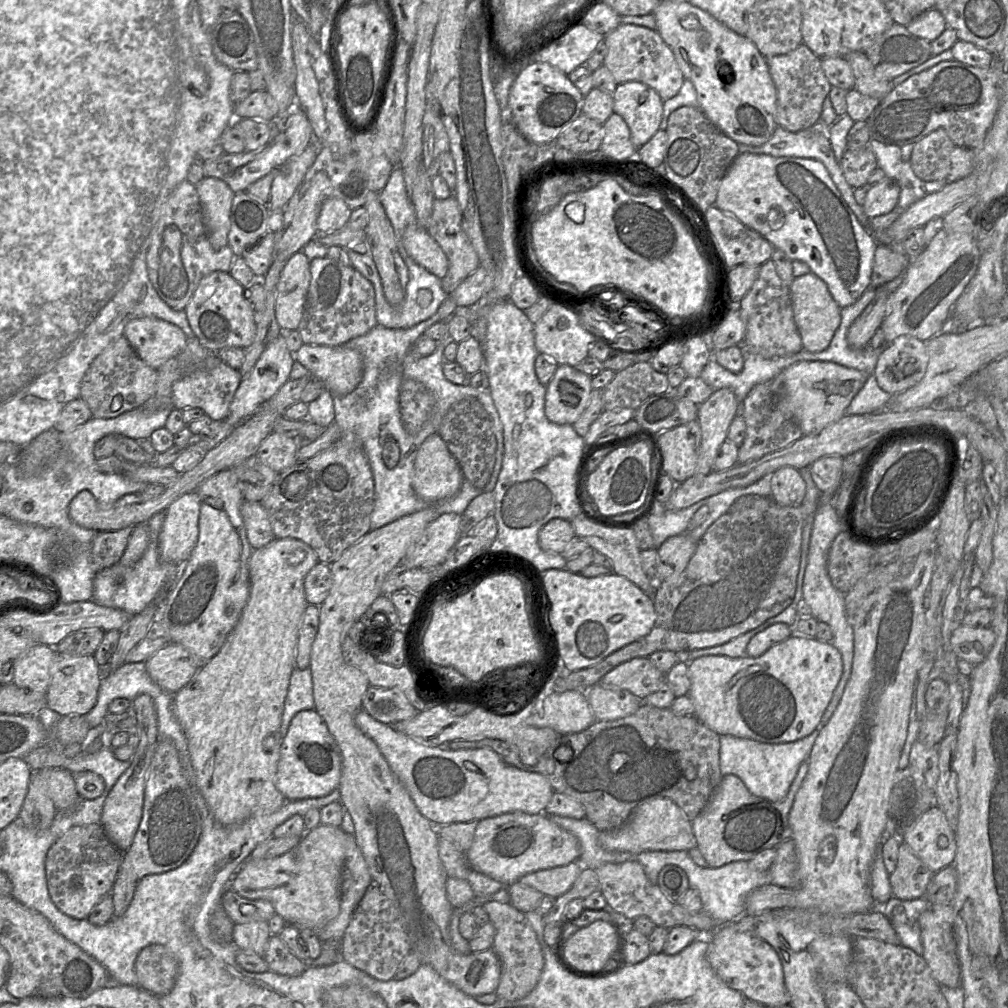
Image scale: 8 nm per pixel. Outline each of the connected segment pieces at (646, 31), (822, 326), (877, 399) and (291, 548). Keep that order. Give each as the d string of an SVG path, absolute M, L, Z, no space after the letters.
M620 24L604 36L607 53L603 65L611 72L617 85L638 81L653 88L663 101L674 97L685 80L674 54L655 30L633 24Z
M812 272L794 278L789 289L794 320L803 349L812 353L824 351L840 325L841 308L831 296L826 283Z
M873 374L869 375L862 389L846 409L846 415L864 415L880 411L889 404L893 395L883 391Z
M275 538L267 546L253 550L248 562L250 596L237 624L217 654L203 664L193 679L181 688L173 697L174 713L187 738L189 758L195 773L197 787L214 819L221 825L240 823L257 814L270 814L278 810L286 802L286 799L274 784L277 764L280 758L280 748L283 740L280 726L290 677L293 670L296 668L295 658L298 632L303 614L308 605L304 592L304 579L308 572L318 562L319 560L315 551L308 544L294 538Z

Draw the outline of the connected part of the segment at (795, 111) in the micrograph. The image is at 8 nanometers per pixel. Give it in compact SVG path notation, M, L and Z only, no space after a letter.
M804 43L788 54L767 59L769 72L777 92L775 122L790 132L799 132L812 127L820 118L822 105L829 95L831 85L822 69L821 58Z

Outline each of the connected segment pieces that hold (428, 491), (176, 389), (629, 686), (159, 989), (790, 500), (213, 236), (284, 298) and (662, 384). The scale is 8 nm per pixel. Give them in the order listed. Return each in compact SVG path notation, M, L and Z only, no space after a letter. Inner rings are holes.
M438 433L420 445L414 461L412 487L423 501L455 495L464 480L461 468Z
M211 354L207 358L206 369L195 370L173 384L171 409L200 408L212 420L224 420L242 378L239 369L231 368L217 354Z
M637 657L613 668L598 683L609 688L628 690L644 700L657 691L664 682L666 674L658 670L649 657Z
M151 944L142 949L135 962L138 986L163 996L174 988L179 966L174 954L161 944Z
M782 467L772 473L771 499L785 507L799 507L806 495L806 483L798 469Z
M205 176L196 189L209 242L215 250L219 250L228 245L230 212L235 193L223 180L209 176Z
M298 251L286 261L277 283L275 316L283 331L297 330L310 280L310 260Z
M637 362L616 372L615 377L603 390L604 410L639 408L648 398L670 389L667 375L656 371L649 362Z

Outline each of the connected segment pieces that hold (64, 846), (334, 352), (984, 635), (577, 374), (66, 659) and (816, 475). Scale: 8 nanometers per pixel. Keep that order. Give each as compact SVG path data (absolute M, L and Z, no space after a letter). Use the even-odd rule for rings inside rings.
M101 823L70 828L47 852L45 872L51 900L67 916L87 919L95 905L111 893L123 857Z
M303 344L293 353L294 361L309 370L312 377L320 380L333 395L351 393L363 378L363 357L346 346Z
M961 625L952 633L950 642L958 659L976 666L985 660L992 649L995 633L990 626L972 628Z
M558 365L552 379L546 385L545 415L556 424L573 424L586 409L592 377L576 367Z
M56 652L56 659L51 667L51 681L46 693L47 708L61 716L85 716L95 705L104 671L97 664L93 655L71 656Z
M822 457L810 466L811 477L823 495L833 495L842 477L843 457Z

